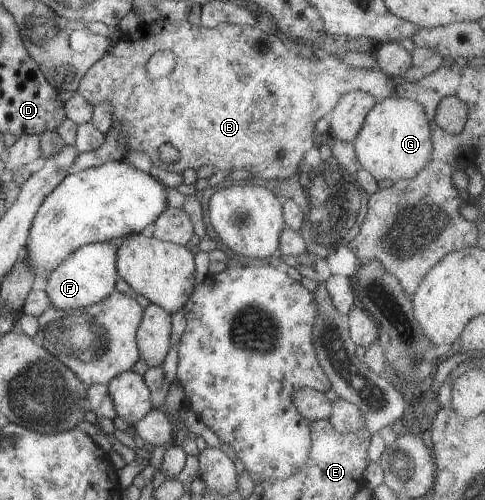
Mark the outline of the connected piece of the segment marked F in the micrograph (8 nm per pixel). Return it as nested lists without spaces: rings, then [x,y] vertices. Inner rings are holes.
[[[123,238],[117,239],[115,244],[109,242],[86,244],[64,258],[63,262],[47,276],[45,292],[51,300],[51,305],[61,312],[70,312],[89,308],[109,298],[115,292],[115,284],[120,277],[117,270],[117,249],[120,242],[123,242]]]

